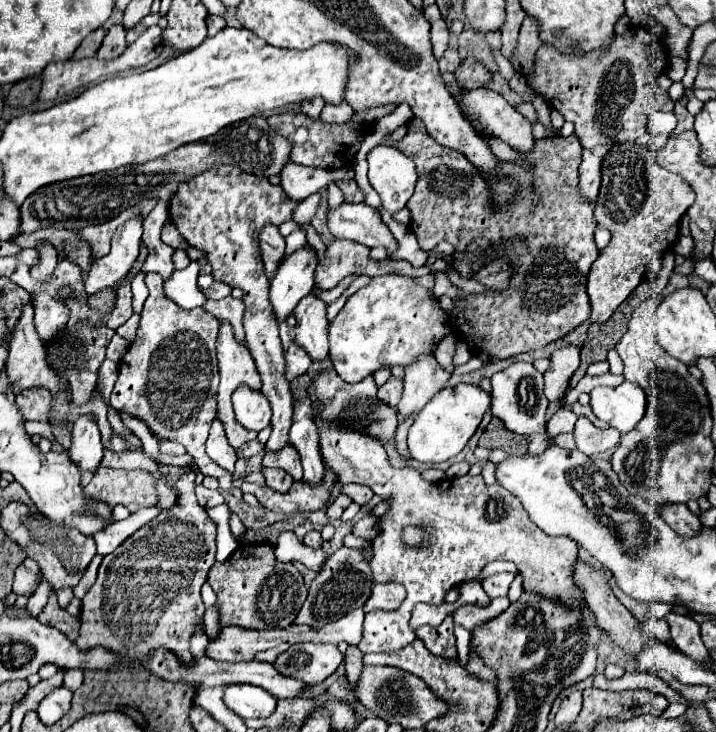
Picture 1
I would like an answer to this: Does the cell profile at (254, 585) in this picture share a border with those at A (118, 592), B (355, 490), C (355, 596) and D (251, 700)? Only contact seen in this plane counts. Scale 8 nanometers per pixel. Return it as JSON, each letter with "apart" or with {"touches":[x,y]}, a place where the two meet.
{"A":{"touches":[209,570]},"B":"apart","C":{"touches":[301,606]},"D":"apart"}

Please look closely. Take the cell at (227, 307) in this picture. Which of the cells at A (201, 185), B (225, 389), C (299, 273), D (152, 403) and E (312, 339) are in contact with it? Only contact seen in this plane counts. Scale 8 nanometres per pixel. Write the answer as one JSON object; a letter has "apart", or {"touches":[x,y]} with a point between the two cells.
{"A":{"touches":[242,320]},"B":{"touches":[232,331]},"C":"apart","D":{"touches":[211,314]},"E":"apart"}

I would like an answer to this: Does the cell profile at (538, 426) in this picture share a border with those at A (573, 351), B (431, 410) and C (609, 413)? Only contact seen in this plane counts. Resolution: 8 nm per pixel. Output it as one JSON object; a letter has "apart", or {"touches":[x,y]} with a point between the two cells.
{"A":{"touches":[544,387]},"B":{"touches":[491,401]},"C":"apart"}

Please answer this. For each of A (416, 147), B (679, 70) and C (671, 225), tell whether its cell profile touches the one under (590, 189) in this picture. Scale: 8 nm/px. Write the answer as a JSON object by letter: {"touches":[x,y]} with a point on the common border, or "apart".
{"A":{"touches":[578,179]},"B":"apart","C":{"touches":[600,181]}}

